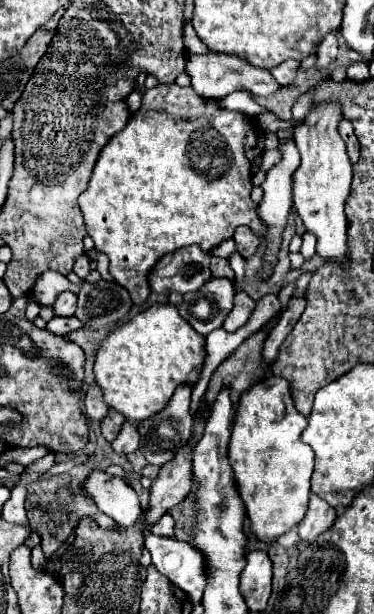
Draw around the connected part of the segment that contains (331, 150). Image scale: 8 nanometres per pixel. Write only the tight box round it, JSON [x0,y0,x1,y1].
[292,105,352,263]

